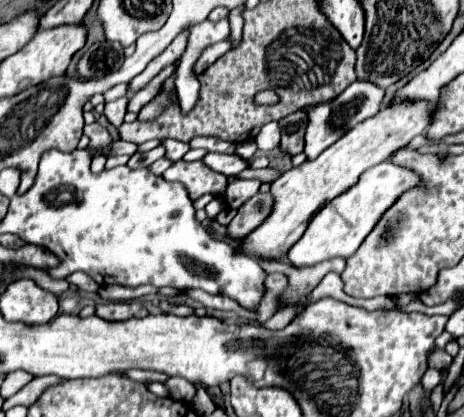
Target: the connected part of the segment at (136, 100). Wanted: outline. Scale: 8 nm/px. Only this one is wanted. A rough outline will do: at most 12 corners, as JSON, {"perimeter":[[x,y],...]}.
{"perimeter":[[174,65],[164,67],[144,89],[132,95],[128,111],[140,113],[156,89],[176,71]]}

